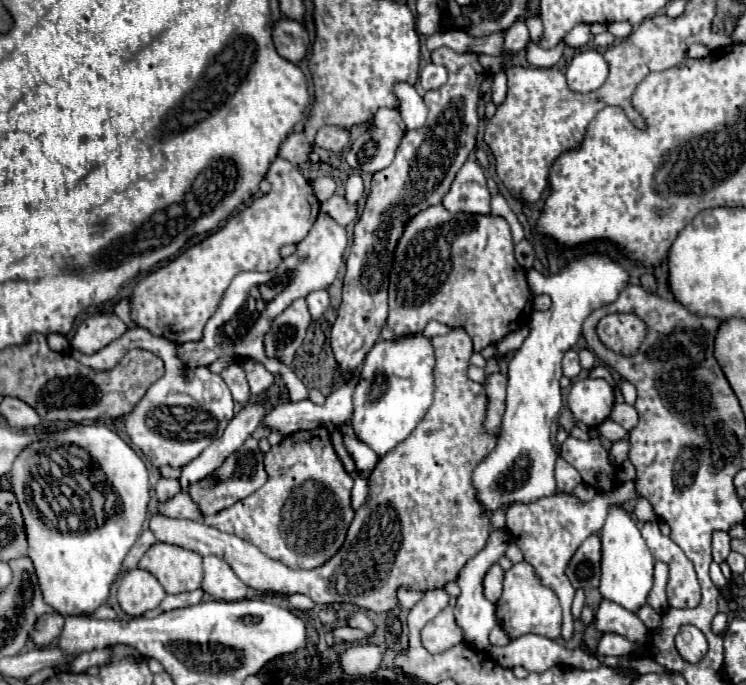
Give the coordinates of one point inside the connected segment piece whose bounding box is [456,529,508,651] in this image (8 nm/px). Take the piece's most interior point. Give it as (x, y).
(475, 614)

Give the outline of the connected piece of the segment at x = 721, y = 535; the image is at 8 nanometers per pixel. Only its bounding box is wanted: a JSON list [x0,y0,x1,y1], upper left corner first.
[712,531,730,563]

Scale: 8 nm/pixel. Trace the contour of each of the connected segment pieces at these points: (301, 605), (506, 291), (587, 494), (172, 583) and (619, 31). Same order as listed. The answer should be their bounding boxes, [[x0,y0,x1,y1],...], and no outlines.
[[286,593,314,611],[388,203,532,351],[570,485,596,503],[140,543,202,593],[608,23,632,41]]

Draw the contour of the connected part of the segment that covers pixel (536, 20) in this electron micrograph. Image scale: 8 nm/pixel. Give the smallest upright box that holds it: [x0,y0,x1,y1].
[526,15,542,43]

